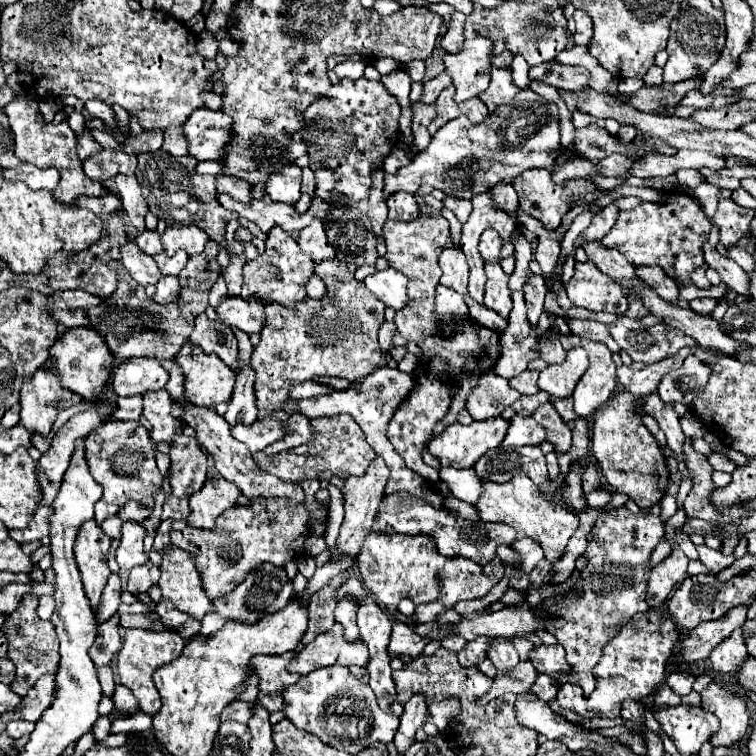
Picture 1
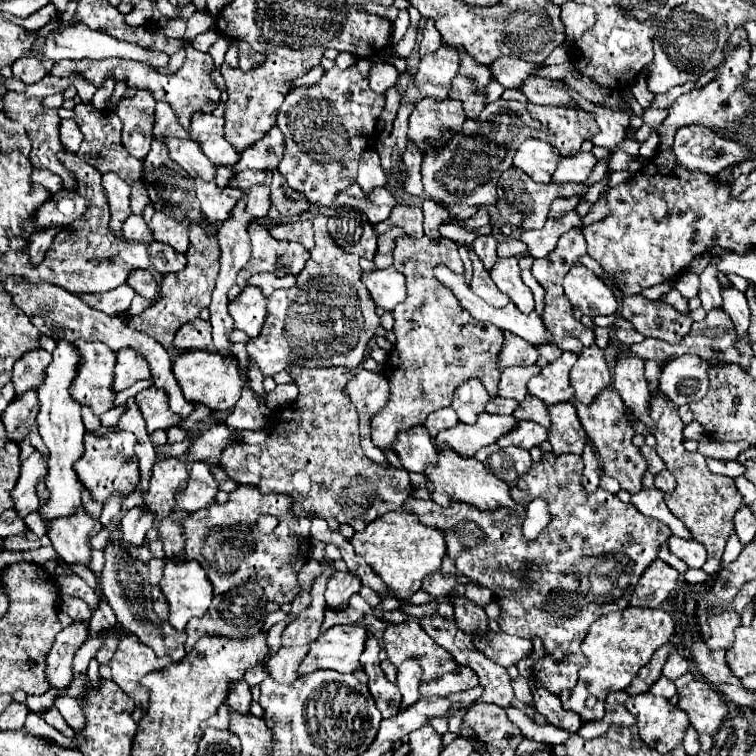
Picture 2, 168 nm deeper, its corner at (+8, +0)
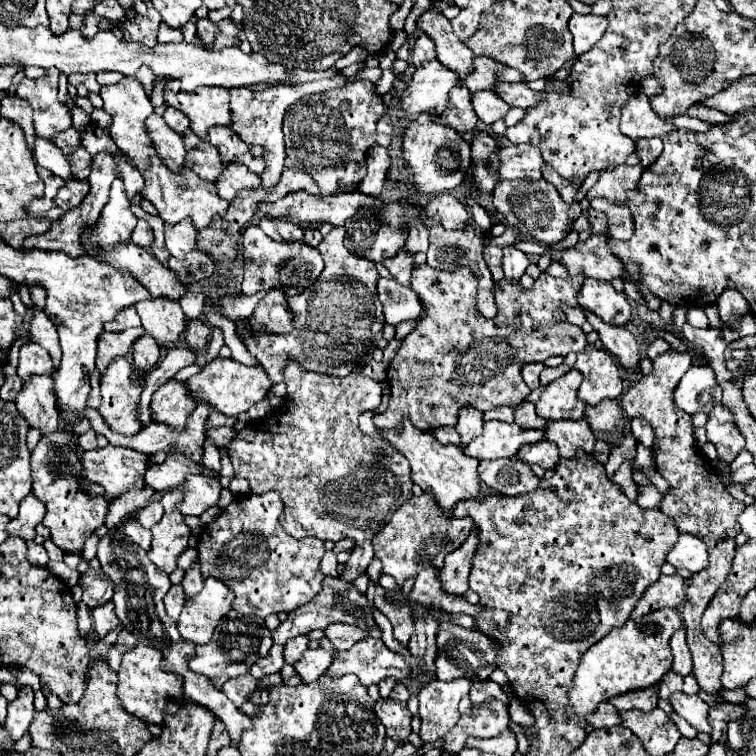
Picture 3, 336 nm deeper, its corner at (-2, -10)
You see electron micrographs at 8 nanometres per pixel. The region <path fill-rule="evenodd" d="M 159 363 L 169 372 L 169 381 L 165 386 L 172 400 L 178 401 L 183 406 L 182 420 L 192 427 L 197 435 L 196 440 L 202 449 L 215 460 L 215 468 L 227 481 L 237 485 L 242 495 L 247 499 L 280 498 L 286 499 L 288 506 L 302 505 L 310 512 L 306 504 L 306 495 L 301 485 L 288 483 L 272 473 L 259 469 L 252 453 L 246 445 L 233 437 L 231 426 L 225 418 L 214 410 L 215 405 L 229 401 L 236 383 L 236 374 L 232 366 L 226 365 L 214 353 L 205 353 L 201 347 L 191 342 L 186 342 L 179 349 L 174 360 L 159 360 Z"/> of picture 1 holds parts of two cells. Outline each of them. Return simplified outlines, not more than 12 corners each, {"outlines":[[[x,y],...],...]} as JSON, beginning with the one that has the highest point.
{"outlines":[[[186,342],[174,358],[189,404],[229,401],[232,366]],[[159,360],[182,420],[213,457],[220,476],[247,499],[306,504],[301,485],[259,469],[214,408],[185,400],[175,360]]]}

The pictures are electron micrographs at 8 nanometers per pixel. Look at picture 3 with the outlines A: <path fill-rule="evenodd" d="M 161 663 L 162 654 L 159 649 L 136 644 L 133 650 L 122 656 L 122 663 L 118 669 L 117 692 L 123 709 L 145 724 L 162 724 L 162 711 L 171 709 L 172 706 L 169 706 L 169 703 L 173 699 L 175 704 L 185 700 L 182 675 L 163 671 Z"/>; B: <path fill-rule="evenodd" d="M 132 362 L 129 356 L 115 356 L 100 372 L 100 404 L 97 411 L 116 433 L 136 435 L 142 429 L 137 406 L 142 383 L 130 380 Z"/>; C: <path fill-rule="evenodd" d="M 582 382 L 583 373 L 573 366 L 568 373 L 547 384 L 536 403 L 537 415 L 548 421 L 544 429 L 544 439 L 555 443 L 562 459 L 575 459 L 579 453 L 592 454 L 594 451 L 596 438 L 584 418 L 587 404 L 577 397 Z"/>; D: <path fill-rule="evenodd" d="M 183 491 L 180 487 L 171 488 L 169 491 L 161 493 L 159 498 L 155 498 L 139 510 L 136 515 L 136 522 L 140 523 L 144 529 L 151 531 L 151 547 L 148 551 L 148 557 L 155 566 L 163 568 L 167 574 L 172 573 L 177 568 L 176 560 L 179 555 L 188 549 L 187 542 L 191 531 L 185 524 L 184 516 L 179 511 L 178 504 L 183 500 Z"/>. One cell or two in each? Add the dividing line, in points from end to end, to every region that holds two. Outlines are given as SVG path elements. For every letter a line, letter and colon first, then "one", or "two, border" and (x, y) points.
A: one
B: one
C: two, border (583, 418), (559, 418), (548, 421)
D: two, border (159, 498), (160, 505), (163, 508), (162, 517), (150, 530)

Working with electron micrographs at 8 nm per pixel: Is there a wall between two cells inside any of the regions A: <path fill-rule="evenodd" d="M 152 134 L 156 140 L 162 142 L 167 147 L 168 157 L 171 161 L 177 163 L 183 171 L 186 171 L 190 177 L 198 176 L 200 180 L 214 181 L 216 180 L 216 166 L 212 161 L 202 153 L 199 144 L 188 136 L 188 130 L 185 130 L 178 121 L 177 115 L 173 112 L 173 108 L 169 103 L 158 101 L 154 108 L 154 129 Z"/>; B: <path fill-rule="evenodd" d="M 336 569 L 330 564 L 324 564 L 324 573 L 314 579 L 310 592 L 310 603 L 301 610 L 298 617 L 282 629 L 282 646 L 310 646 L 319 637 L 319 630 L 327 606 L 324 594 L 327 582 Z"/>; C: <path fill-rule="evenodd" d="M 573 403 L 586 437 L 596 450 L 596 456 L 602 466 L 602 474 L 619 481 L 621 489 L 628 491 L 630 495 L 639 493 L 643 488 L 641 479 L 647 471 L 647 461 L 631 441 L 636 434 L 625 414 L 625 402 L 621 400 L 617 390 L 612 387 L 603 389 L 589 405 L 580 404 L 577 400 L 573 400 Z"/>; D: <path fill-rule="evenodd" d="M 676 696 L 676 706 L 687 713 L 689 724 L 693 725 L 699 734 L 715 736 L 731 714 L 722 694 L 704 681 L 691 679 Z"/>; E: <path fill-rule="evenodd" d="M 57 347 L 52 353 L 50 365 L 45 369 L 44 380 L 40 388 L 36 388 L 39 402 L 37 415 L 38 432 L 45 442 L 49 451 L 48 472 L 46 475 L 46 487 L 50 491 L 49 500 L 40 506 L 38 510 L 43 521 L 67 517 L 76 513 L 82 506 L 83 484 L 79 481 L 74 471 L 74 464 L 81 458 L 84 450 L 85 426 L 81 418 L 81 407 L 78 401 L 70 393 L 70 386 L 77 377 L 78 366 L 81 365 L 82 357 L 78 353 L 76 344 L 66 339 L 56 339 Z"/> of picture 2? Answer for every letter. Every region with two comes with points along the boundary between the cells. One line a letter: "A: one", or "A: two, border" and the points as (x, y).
A: two, border (188, 137), (169, 136), (162, 142)
B: one
C: one
D: one
E: one

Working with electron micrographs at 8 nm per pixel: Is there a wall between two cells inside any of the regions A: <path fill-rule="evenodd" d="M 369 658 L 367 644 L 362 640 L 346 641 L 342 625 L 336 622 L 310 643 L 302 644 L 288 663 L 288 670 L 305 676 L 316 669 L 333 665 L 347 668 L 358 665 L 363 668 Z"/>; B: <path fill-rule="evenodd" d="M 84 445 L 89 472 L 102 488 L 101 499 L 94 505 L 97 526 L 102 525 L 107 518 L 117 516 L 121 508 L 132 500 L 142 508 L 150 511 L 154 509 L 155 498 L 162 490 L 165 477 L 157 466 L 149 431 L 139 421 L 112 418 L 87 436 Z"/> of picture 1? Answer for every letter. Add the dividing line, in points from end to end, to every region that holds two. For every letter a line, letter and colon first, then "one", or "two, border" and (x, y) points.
A: one
B: one

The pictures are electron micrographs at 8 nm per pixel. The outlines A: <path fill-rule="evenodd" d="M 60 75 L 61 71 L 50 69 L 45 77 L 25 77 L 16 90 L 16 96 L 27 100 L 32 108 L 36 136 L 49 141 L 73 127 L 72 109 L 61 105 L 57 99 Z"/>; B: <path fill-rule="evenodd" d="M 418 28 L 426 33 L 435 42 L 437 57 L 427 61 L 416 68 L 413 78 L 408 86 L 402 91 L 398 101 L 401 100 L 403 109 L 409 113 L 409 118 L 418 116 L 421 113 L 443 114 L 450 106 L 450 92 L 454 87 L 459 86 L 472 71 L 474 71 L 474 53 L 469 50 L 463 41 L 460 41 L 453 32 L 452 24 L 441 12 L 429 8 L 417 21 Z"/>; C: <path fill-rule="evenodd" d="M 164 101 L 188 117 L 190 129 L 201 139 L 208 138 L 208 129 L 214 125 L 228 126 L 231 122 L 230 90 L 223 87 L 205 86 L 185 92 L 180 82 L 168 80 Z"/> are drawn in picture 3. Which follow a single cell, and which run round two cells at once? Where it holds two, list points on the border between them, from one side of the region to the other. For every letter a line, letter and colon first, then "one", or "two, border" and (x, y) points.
A: one
B: two, border (436, 59), (450, 67), (459, 76), (460, 81)
C: one

